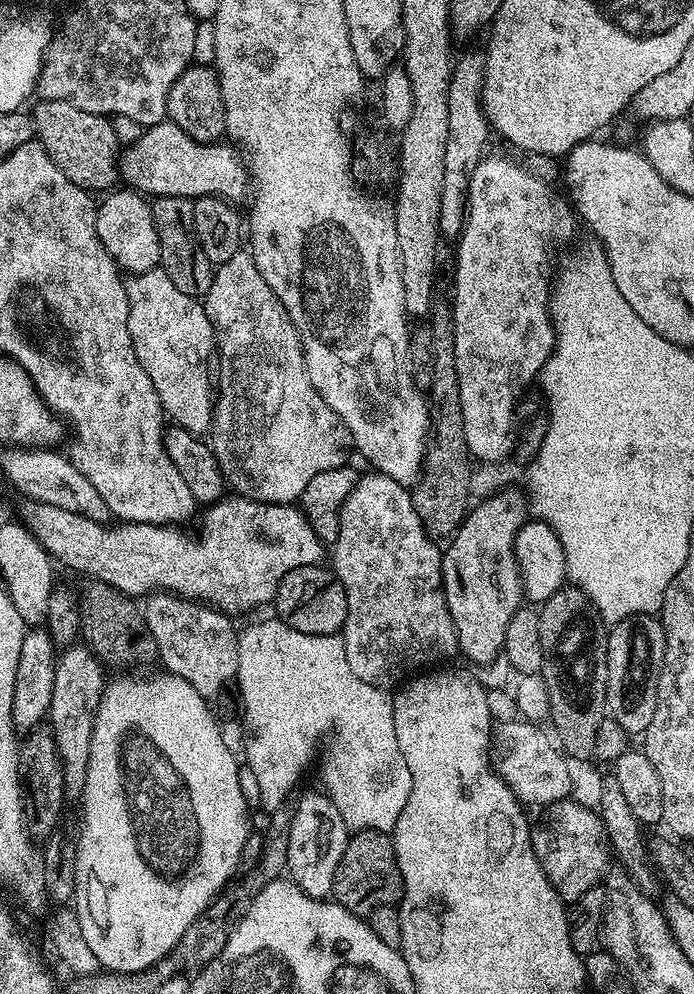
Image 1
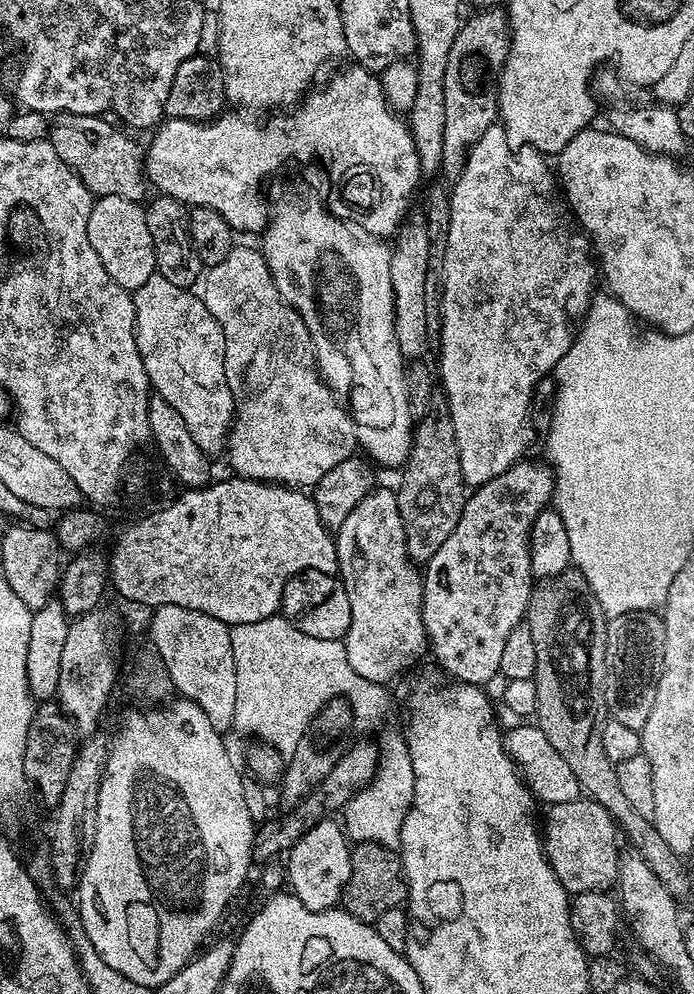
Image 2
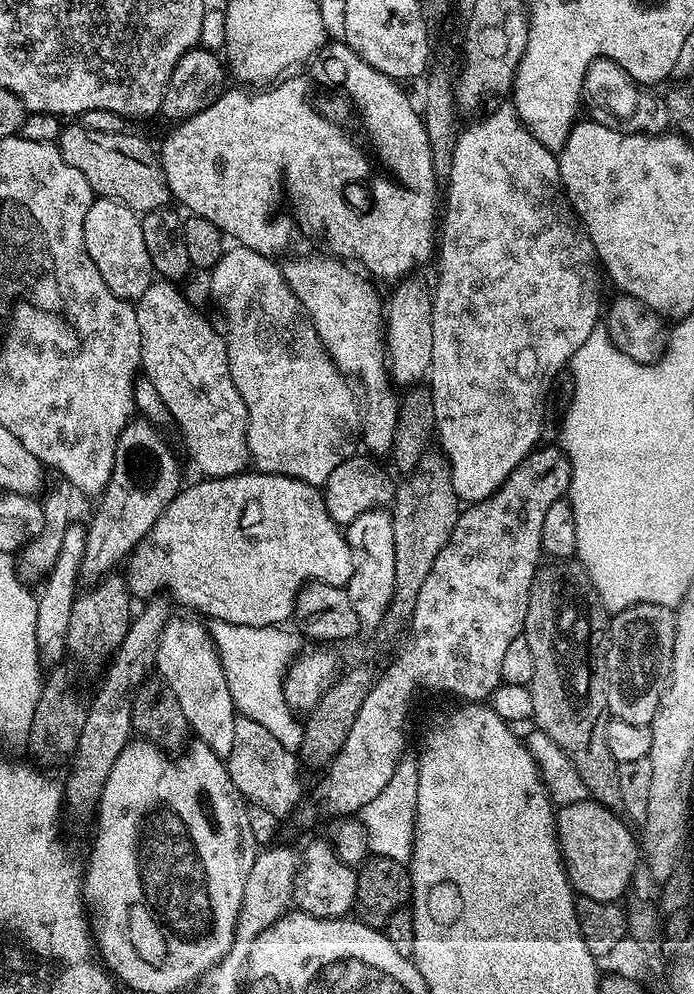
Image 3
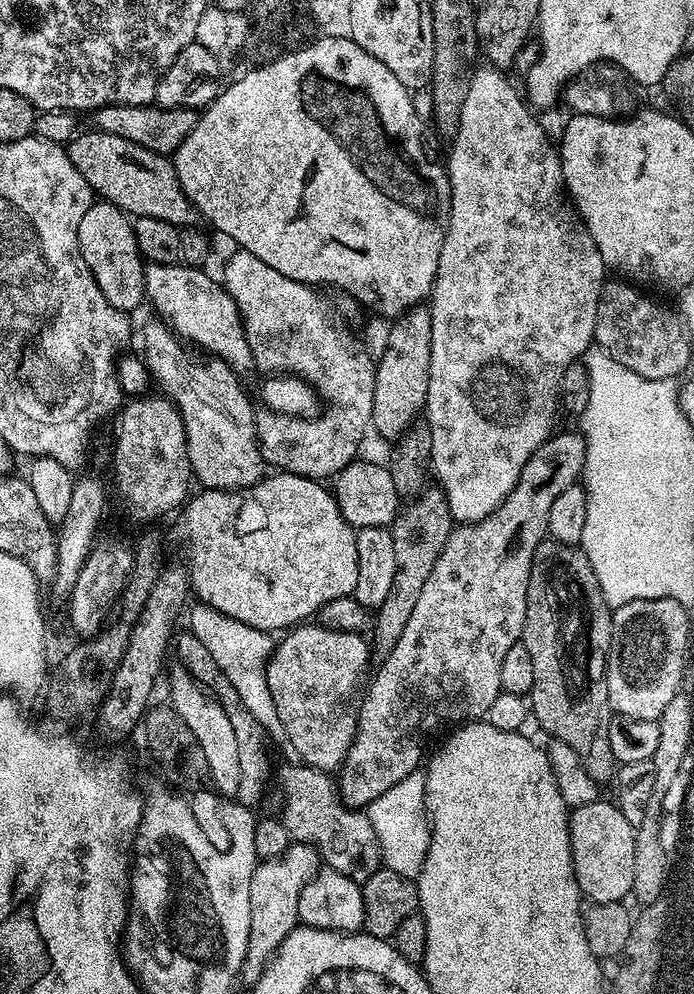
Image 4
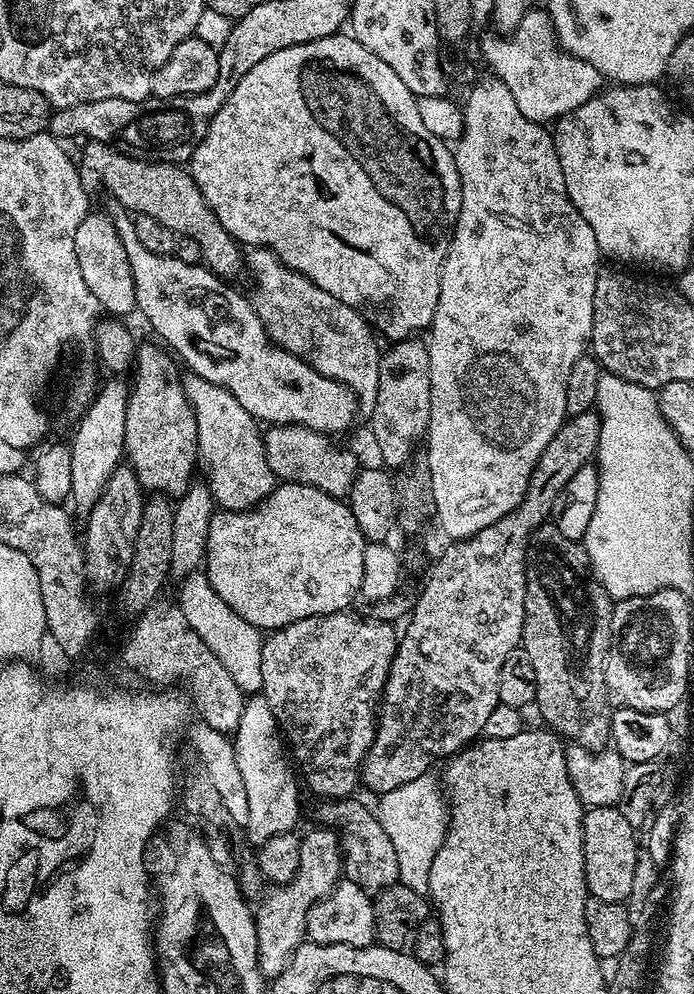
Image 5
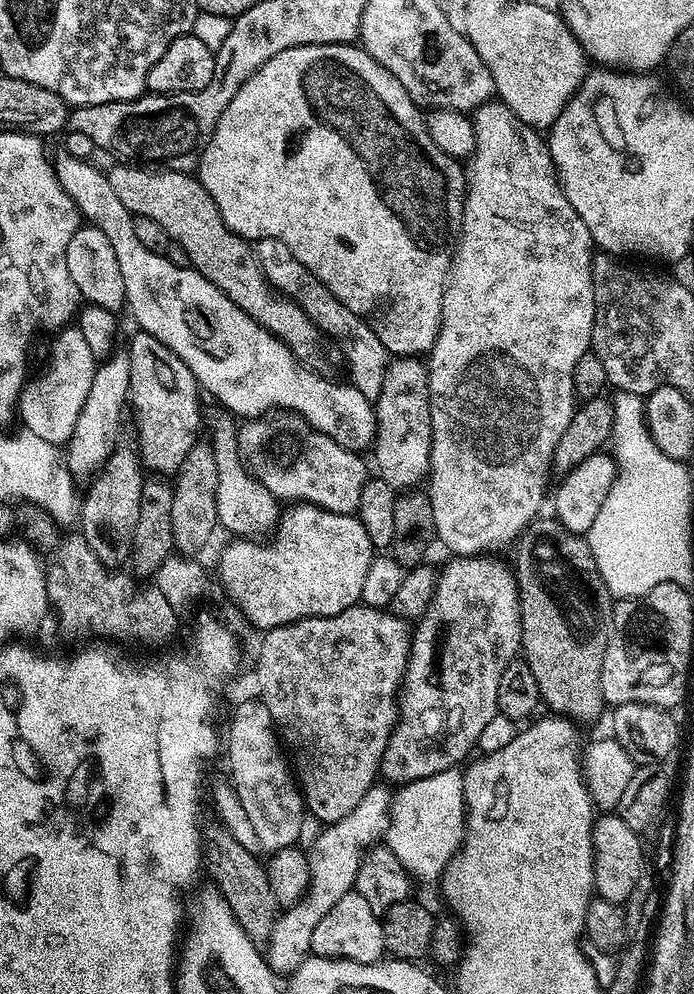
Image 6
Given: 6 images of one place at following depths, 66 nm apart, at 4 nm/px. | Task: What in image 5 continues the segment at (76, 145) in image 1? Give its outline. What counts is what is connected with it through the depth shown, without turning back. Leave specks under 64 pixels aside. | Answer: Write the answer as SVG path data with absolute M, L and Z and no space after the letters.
M87 141L83 145L83 167L100 179L100 184L113 196L119 207L128 209L138 216L149 216L162 226L170 226L177 237L193 239L201 250L201 261L220 277L221 281L235 281L239 272L245 271L241 245L218 222L214 210L192 178L191 171L179 164L161 164L158 160L146 160L135 154L129 154L111 144Z

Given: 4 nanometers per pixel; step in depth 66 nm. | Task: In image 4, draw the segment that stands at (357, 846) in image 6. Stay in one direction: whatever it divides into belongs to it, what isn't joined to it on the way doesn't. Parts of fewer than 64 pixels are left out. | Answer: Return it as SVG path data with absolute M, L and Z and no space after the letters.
M289 843L288 849L275 860L260 860L250 878L250 938L248 939L248 960L253 973L263 972L269 960L275 956L280 943L298 926L298 898L313 876L321 871L322 859L311 844Z

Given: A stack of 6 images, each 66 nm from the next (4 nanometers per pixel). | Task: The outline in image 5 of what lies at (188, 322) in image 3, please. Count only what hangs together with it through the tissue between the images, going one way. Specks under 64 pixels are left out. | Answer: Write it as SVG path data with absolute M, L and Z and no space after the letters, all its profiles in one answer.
M189 375L183 381L184 393L194 412L198 432L196 454L199 467L204 467L206 481L212 498L221 509L229 512L247 512L262 503L278 481L268 465L266 440L261 425L242 410L238 398L206 378Z

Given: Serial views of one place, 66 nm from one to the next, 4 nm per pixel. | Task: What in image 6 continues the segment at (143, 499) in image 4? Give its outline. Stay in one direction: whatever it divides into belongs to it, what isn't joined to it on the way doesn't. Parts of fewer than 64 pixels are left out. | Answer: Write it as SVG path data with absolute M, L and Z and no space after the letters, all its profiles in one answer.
M137 331L136 337L126 345L126 351L130 358L130 408L136 411L136 440L135 447L138 449L143 467L152 474L175 474L182 462L190 453L191 448L198 441L196 431L200 428L200 396L201 389L198 387L194 374L158 338L154 338L149 332Z

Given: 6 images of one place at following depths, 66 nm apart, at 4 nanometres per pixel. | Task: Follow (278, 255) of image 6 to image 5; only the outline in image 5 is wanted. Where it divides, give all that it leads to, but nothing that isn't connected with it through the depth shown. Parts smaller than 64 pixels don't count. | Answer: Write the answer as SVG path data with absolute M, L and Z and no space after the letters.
M249 247L243 257L247 275L252 275L252 284L256 287L250 292L250 303L264 324L268 339L276 347L285 348L290 354L303 358L311 368L318 370L318 374L351 388L359 411L364 414L372 413L378 398L378 370L382 348L381 345L376 345L377 337L368 321L346 302L338 302L334 294L326 294L322 286L314 286L310 278L287 268L268 248Z

